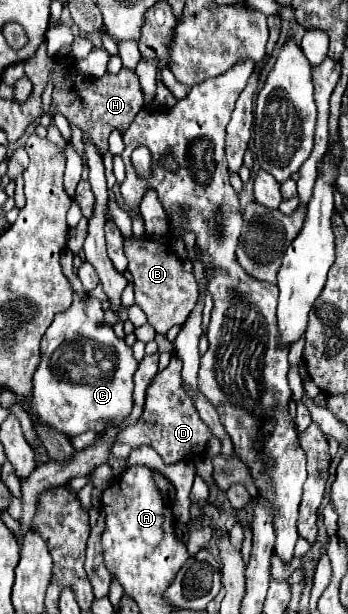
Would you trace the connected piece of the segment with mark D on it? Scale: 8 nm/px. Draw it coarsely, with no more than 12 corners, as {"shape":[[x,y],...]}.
{"shape":[[181,360],[149,384],[117,436],[165,464],[205,452],[211,430],[183,390]]}

